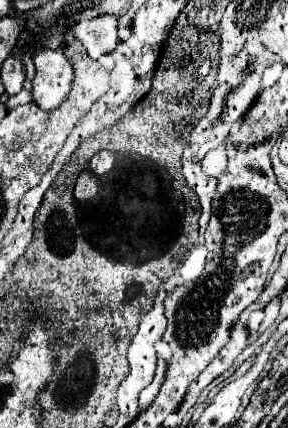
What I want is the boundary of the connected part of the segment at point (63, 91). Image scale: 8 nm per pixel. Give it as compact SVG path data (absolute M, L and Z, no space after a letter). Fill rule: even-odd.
M61 48L39 50L33 60L37 66L37 74L33 78L33 102L45 112L55 110L67 100L73 88L73 66Z

